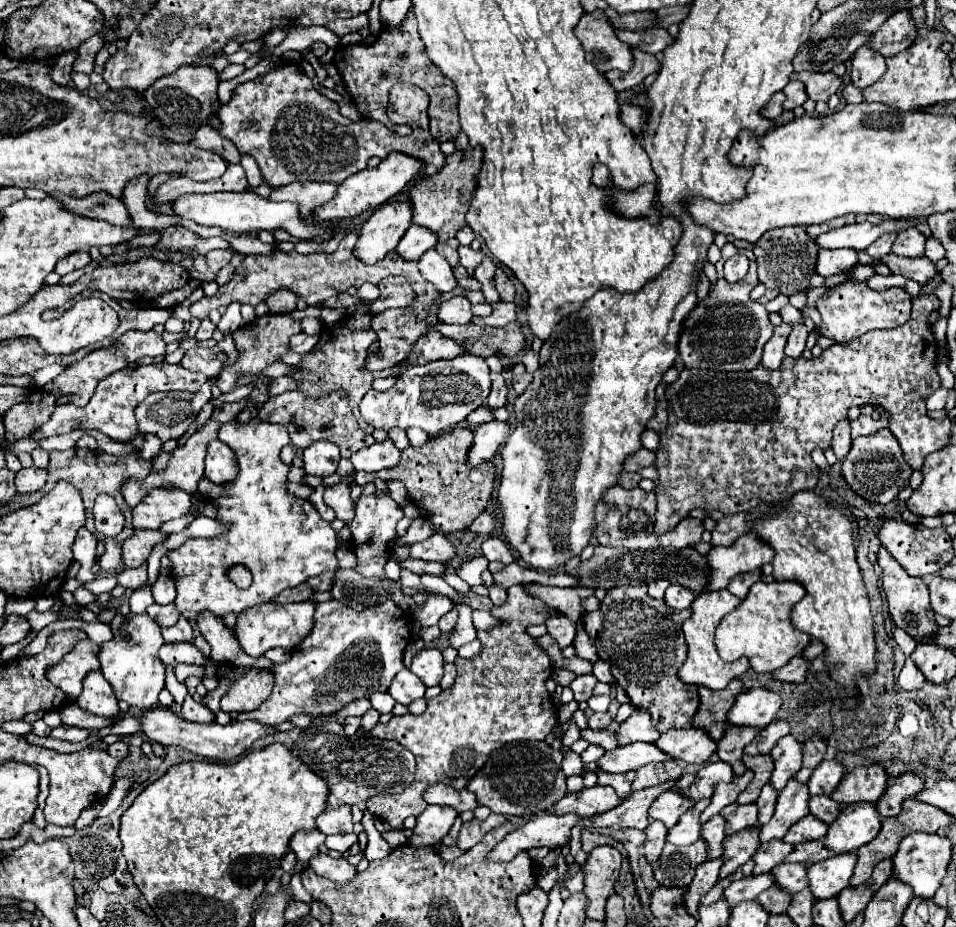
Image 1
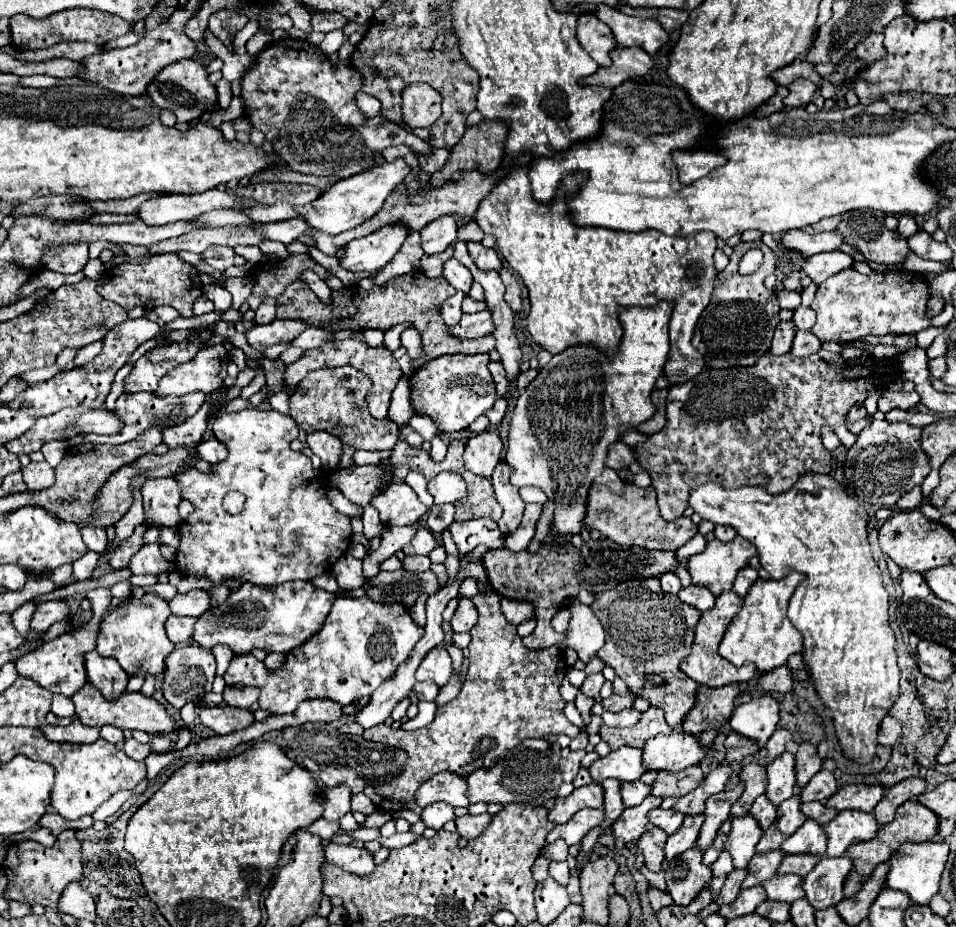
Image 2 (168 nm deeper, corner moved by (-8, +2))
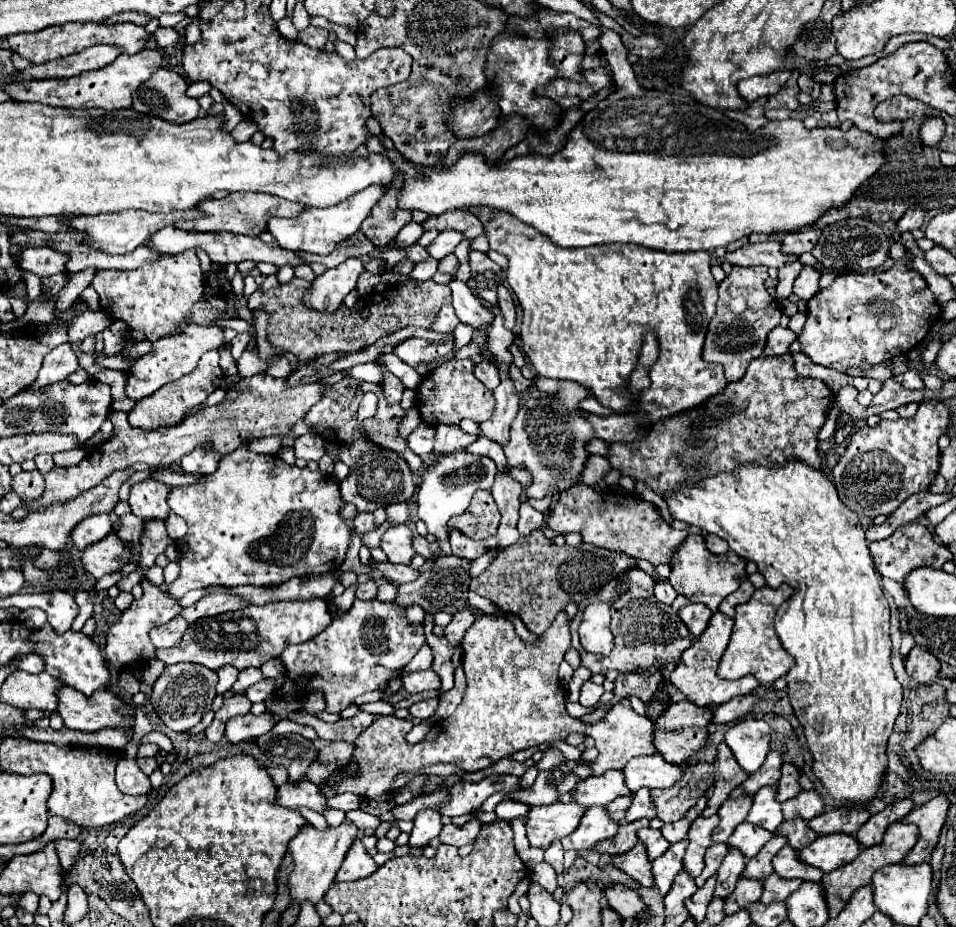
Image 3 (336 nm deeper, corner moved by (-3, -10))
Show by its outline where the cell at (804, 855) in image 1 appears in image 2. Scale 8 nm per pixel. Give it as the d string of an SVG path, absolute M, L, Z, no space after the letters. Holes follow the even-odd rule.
M797 854L797 856L785 856L777 868L777 874L797 874L805 876L807 872L813 870L813 866L819 862L819 856L809 856L809 854Z

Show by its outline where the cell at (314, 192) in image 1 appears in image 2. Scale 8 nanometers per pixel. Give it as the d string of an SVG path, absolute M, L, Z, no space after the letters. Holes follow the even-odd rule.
M257 182L239 186L235 190L237 196L251 198L257 202L255 208L243 208L243 212L257 224L281 222L289 218L297 218L293 212L295 206L305 206L317 200L323 190L305 184L285 184L285 182Z

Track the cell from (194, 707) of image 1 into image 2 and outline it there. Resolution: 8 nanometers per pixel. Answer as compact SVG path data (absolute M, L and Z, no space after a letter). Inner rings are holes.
M211 706L201 708L199 722L213 730L215 734L229 734L243 730L255 722L255 716L247 708L233 708L233 706Z

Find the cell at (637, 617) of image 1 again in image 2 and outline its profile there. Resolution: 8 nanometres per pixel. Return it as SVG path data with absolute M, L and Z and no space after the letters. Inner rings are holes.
M659 578L629 580L619 588L599 592L595 594L591 610L601 620L607 634L605 646L597 656L625 680L631 692L647 698L651 706L663 708L667 724L679 730L697 696L697 684L679 670L679 664L691 652L693 632L701 612L683 604L679 596L665 594L659 586ZM647 672L659 674L663 678L663 686L649 686L645 680Z

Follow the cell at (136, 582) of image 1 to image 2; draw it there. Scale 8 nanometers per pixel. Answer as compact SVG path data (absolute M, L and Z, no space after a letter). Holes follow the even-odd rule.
M145 544L129 564L133 574L155 574L159 576L161 572L169 570L169 562L161 556L159 544Z

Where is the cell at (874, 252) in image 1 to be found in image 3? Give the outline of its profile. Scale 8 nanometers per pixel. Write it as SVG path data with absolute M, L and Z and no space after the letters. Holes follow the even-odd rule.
M912 208L910 212L906 212L906 214L900 218L898 230L904 234L904 232L912 232L912 230L920 228L922 222L924 222L924 214L926 214L926 212L924 212L922 208Z

